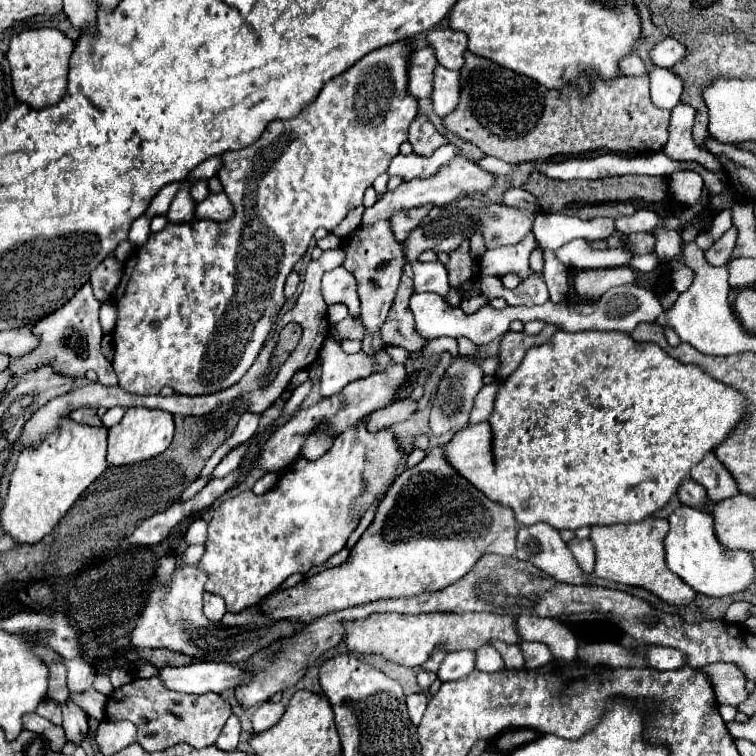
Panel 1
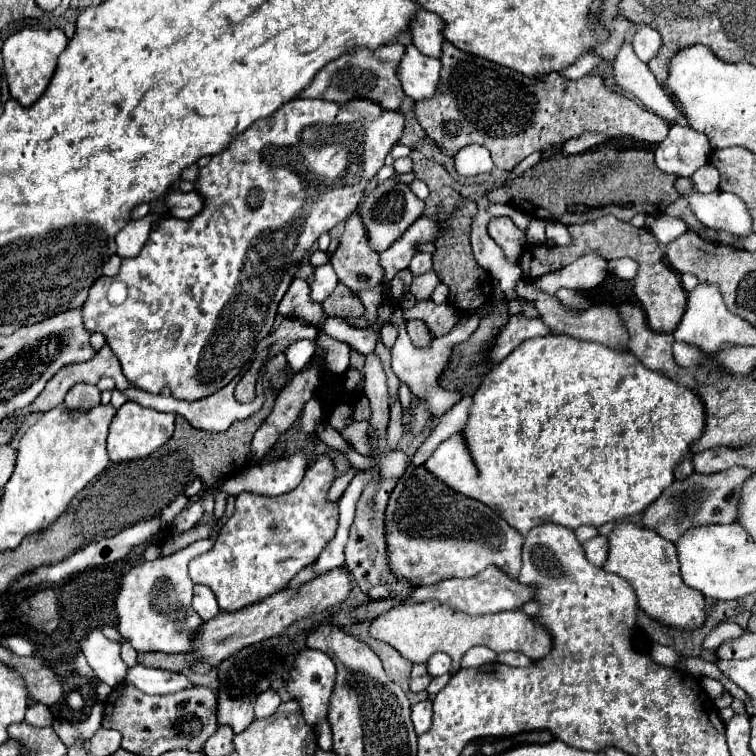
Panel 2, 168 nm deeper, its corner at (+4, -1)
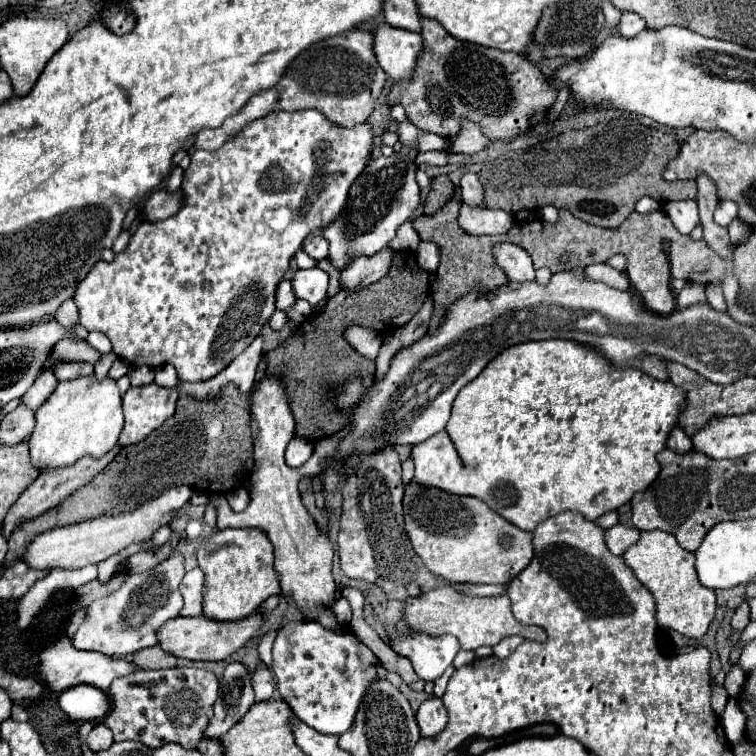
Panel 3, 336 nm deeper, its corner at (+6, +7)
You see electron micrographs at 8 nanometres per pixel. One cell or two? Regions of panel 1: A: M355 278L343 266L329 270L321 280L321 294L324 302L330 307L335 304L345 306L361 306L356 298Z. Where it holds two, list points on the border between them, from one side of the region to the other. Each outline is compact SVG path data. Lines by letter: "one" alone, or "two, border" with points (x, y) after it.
A: one

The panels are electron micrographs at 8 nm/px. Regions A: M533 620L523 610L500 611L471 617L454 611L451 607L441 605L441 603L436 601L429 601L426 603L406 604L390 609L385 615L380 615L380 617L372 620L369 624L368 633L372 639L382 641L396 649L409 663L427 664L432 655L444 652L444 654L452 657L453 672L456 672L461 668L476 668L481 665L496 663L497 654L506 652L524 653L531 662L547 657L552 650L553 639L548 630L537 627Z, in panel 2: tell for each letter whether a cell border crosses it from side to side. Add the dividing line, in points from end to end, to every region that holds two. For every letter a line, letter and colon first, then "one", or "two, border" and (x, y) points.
A: two, border (496, 654), (490, 648), (482, 645), (471, 647), (459, 660), (460, 668)

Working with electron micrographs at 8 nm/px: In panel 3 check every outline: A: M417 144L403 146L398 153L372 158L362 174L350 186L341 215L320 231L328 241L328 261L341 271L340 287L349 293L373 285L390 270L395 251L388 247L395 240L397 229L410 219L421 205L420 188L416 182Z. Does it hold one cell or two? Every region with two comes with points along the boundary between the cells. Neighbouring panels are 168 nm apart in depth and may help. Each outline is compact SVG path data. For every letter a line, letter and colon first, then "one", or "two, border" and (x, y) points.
A: two, border (387, 247), (371, 256), (363, 255), (354, 258), (342, 271)

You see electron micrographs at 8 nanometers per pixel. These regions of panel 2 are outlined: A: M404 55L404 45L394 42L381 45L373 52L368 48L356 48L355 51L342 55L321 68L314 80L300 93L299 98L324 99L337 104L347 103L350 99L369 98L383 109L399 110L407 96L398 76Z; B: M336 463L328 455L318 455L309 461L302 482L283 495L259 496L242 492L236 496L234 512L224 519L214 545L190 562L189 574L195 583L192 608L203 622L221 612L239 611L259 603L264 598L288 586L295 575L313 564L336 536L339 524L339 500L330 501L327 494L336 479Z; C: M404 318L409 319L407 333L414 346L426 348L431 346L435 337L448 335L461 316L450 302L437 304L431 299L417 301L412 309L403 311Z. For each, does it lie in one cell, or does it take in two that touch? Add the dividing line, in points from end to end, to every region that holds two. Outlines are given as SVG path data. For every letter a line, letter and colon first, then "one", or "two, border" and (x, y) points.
A: one
B: two, border (195, 584), (204, 584), (213, 593), (221, 611)
C: two, border (409, 319), (420, 319), (434, 337)

